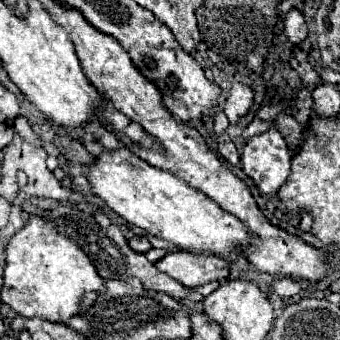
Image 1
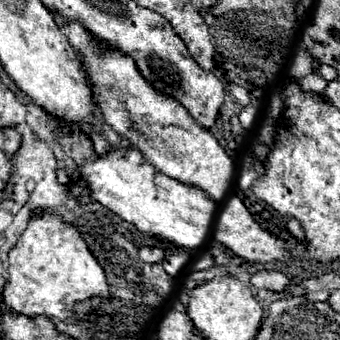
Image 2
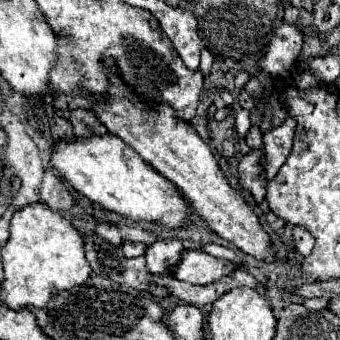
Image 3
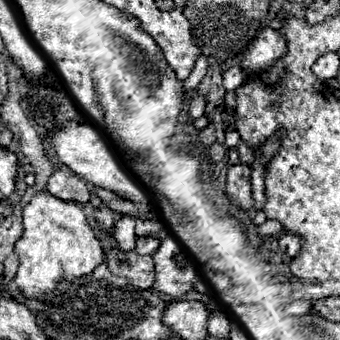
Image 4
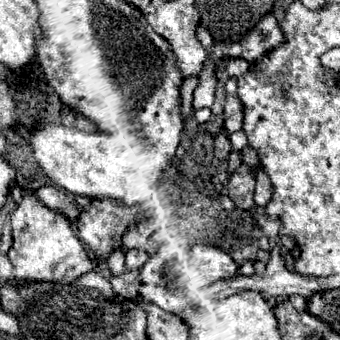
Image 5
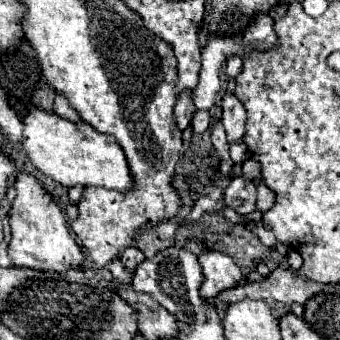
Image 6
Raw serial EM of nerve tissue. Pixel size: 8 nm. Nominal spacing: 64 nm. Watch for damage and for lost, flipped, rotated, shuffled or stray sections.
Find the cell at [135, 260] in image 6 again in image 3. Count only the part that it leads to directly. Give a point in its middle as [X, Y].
[131, 250]

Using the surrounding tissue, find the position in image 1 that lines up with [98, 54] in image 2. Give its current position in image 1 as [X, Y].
[88, 49]

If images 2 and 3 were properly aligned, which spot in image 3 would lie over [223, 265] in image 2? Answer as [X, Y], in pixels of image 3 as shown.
[240, 273]

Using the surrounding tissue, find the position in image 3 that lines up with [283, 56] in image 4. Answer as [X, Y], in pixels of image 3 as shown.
[292, 53]

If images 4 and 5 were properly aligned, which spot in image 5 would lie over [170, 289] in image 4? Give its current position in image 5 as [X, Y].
[160, 300]

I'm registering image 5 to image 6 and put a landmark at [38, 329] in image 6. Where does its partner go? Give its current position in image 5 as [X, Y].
[40, 334]

